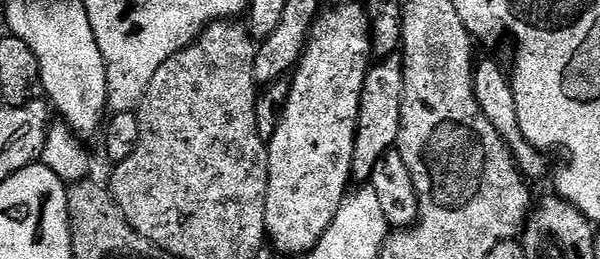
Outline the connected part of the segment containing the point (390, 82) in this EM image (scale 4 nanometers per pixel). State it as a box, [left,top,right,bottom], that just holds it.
[352,59,403,182]

